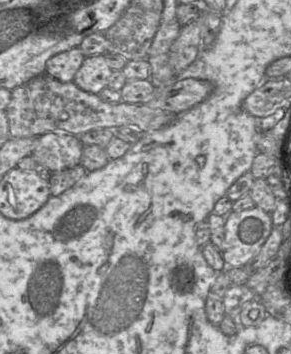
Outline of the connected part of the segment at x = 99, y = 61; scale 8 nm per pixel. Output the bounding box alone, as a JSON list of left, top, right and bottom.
[73,54,111,94]

